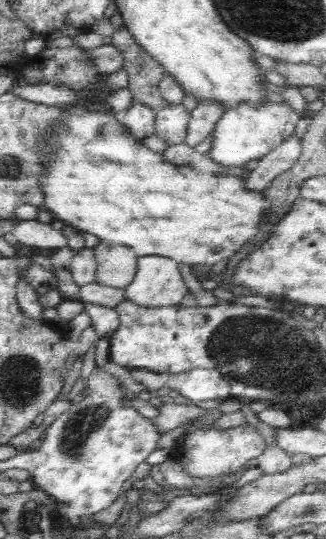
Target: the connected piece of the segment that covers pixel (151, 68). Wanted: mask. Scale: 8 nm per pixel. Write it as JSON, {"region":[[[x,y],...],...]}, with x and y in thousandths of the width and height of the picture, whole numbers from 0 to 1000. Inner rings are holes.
{"region":[[[377,41],[353,52],[340,67],[347,71],[340,83],[371,96],[371,109],[377,109],[374,124],[393,137],[390,163],[402,169],[405,189],[429,189],[463,200],[497,200],[500,197],[494,197],[494,193],[500,193],[500,184],[494,184],[485,156],[494,143],[503,139],[500,124],[479,119],[479,115],[472,115],[466,108],[414,78],[414,72]]]}

